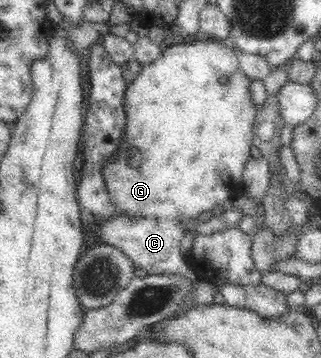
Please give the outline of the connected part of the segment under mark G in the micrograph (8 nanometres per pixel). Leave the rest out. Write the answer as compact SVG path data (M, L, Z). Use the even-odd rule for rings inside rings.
M208 38L204 40L191 41L190 43L170 44L165 43L162 46L160 57L153 63L142 66L139 76L128 85L125 91L125 135L121 141L121 147L118 148L117 155L113 155L115 163L105 163L103 167L103 176L105 176L105 187L109 190L110 202L118 208L118 215L125 214L130 218L150 218L162 220L163 218L179 218L183 221L191 219L195 221L199 214L207 211L218 211L225 201L239 194L242 189L242 177L245 165L251 158L251 146L254 138L253 125L257 117L259 108L253 102L251 94L251 78L242 71L239 66L238 53L235 47L227 40ZM137 147L141 151L141 162L138 167L133 167L127 159L127 150Z

